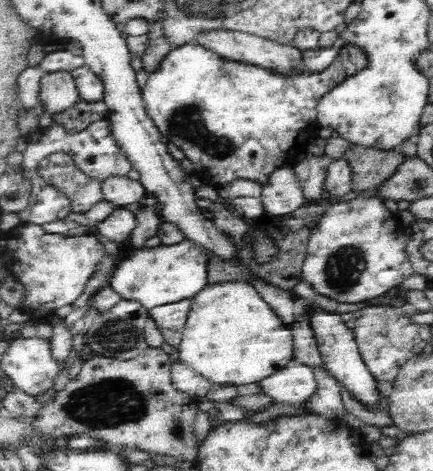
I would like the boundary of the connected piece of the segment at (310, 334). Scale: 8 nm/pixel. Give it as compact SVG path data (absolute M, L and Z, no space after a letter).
M303 299L303 306L299 312L295 312L295 322L291 324L291 332L294 336L293 356L311 368L323 366L317 338L310 323L312 314L316 310L314 302L307 302Z

